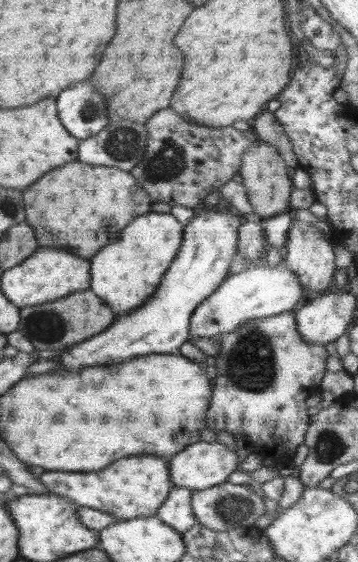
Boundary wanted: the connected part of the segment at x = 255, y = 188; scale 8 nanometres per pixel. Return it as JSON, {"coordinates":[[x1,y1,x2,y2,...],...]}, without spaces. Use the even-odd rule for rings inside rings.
{"coordinates":[[261,139,257,140,255,144,251,145,251,148,247,148,243,153,238,172,243,178,242,184,247,188,247,196,253,206,253,212,257,213,262,221,285,211,293,185,287,174,287,165,275,146]]}

